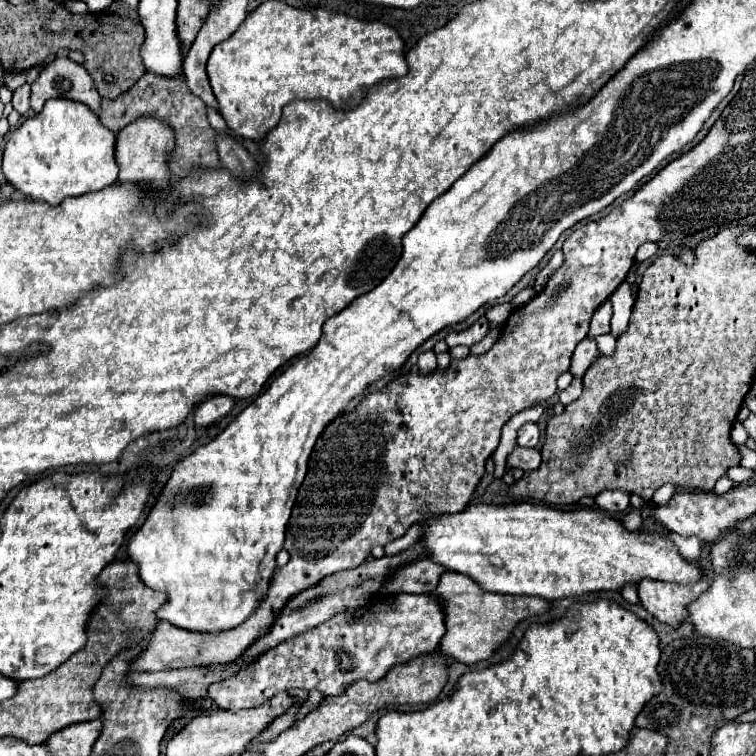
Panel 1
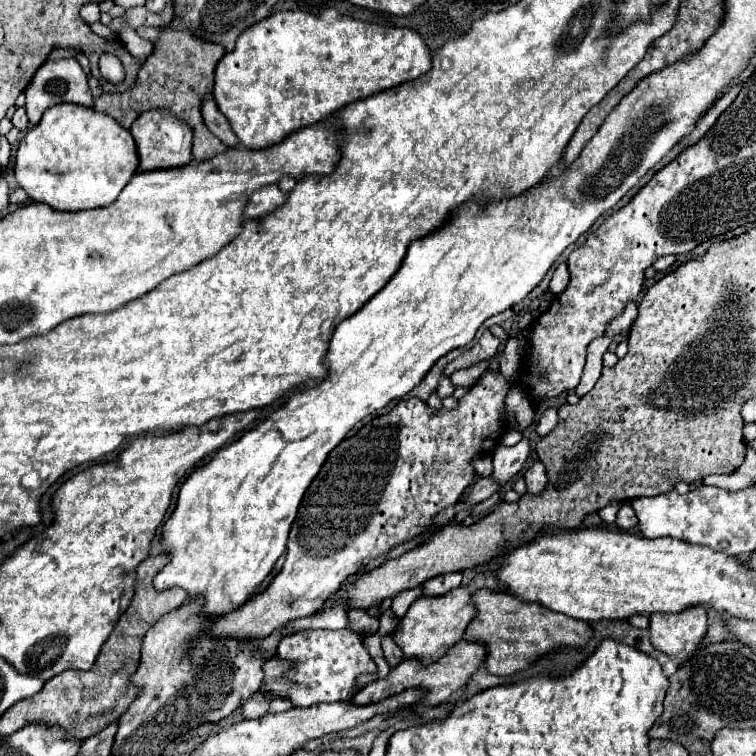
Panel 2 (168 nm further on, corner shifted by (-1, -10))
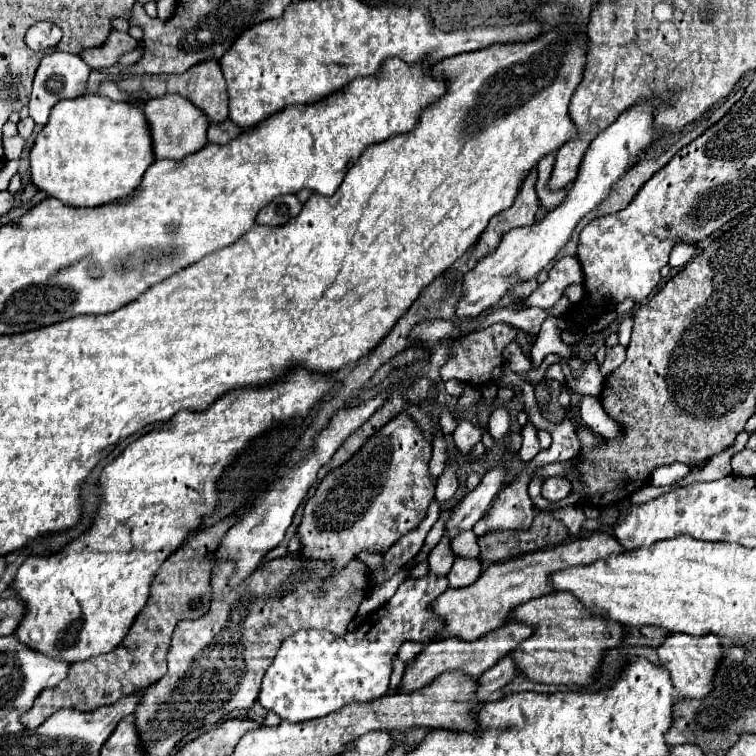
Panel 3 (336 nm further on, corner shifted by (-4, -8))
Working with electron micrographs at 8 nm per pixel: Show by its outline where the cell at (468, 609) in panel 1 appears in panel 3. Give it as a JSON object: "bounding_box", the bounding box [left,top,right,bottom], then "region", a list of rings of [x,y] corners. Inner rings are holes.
{"bounding_box":[512,593,626,685],"region":[[[552,593],[538,599],[530,599],[514,609],[512,621],[522,621],[534,627],[534,635],[518,645],[512,653],[520,671],[536,683],[556,685],[592,685],[598,673],[598,665],[606,651],[620,647],[626,635],[623,625],[606,617],[590,613],[588,607],[572,593]]]}

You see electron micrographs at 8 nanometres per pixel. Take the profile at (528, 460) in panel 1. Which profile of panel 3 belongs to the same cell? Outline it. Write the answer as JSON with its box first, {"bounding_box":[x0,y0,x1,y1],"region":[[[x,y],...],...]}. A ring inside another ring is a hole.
{"bounding_box":[542,477,572,503],"region":[[[548,477],[542,485],[542,497],[550,503],[560,503],[572,493],[572,483],[566,477]]]}

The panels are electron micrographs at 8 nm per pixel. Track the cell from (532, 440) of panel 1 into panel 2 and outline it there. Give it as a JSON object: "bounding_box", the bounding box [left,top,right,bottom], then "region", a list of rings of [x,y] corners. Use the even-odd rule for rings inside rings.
{"bounding_box":[493,439,531,483],"region":[[[521,439],[513,447],[499,445],[493,451],[493,479],[497,479],[499,483],[511,481],[523,469],[529,453],[531,453],[531,441],[529,439]]]}

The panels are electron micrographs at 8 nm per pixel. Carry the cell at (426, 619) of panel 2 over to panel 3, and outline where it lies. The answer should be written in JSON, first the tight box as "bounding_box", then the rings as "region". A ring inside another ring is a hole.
{"bounding_box":[434,531,624,641],"region":[[[596,531],[588,537],[576,539],[572,543],[556,545],[552,549],[542,549],[534,553],[526,553],[520,557],[512,557],[500,563],[492,563],[484,569],[476,583],[462,589],[446,589],[434,603],[434,611],[446,619],[446,627],[438,635],[440,639],[448,635],[458,635],[464,641],[476,641],[484,633],[502,627],[508,623],[508,617],[514,607],[542,595],[554,593],[554,585],[550,583],[550,575],[562,571],[572,565],[590,565],[598,559],[610,557],[610,553],[624,553],[624,547],[608,533]]]}

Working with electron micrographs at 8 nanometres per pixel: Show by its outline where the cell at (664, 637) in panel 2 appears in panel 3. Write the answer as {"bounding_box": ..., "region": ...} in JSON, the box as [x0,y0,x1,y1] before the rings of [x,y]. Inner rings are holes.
{"bounding_box":[658,633,724,699],"region":[[[672,633],[664,639],[664,645],[658,647],[658,657],[662,667],[670,673],[672,685],[678,691],[678,699],[702,699],[714,689],[714,677],[724,653],[720,639],[714,635],[690,637],[682,633]]]}

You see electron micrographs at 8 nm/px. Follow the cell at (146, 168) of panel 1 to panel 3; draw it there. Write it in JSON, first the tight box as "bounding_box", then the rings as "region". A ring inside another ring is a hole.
{"bounding_box":[144,95,210,159],"region":[[[162,95],[158,99],[150,99],[144,105],[144,113],[150,123],[152,131],[152,141],[154,141],[154,153],[156,159],[184,159],[186,155],[202,149],[208,139],[206,139],[206,129],[210,125],[210,119],[202,109],[192,105],[188,99],[180,95]]]}

